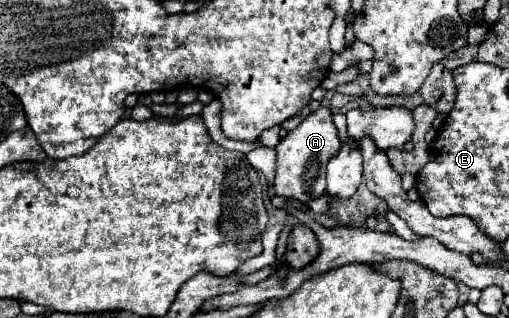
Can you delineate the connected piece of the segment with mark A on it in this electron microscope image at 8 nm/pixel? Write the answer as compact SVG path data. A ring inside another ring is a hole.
M319 108L303 118L303 122L291 130L277 144L277 176L275 176L275 192L283 198L295 198L299 202L309 202L325 194L325 178L323 170L327 162L339 152L339 136L333 124L333 112L329 108Z

